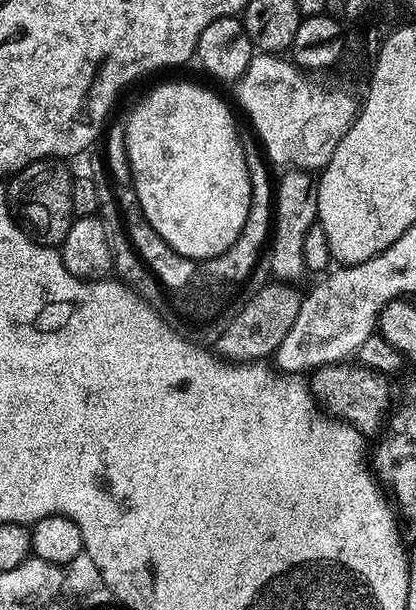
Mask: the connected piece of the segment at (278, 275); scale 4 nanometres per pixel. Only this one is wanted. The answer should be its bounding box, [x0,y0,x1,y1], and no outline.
[269,168,319,283]

